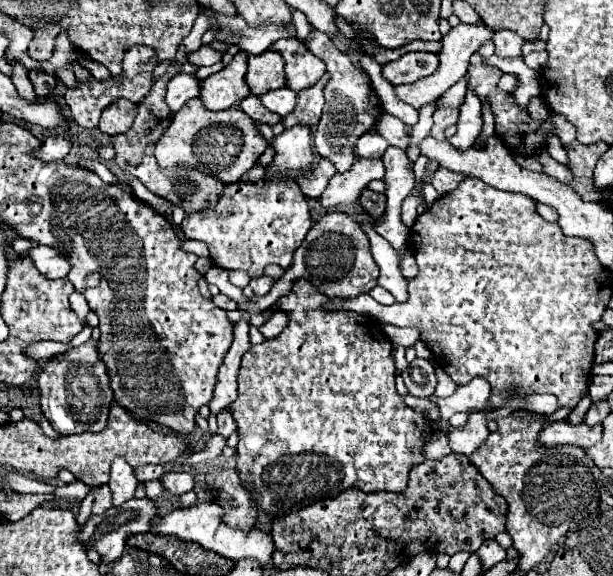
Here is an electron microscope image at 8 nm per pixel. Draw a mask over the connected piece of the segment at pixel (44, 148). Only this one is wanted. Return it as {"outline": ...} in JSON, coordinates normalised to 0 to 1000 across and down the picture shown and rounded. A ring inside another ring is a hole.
{"outline":[[[78,238],[59,262],[55,269],[75,283],[82,280],[101,280],[111,266],[114,266],[117,245],[104,241],[104,238]]]}

